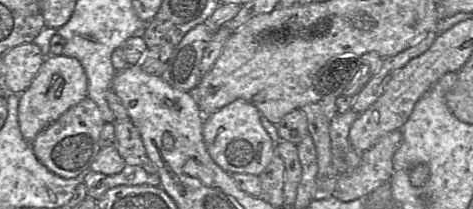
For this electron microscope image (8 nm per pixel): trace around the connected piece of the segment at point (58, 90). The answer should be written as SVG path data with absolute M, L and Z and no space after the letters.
M65 55L46 56L30 86L20 94L18 122L27 142L32 144L36 136L55 122L69 108L87 97L88 79L79 60Z

